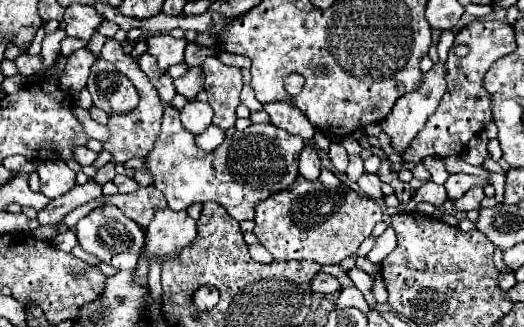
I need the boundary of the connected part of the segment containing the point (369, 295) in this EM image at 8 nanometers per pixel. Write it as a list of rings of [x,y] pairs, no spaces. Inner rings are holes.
[[[354,267],[348,272],[354,285],[362,292],[370,309],[375,309],[376,299],[372,292],[373,280],[371,277],[358,267]]]

